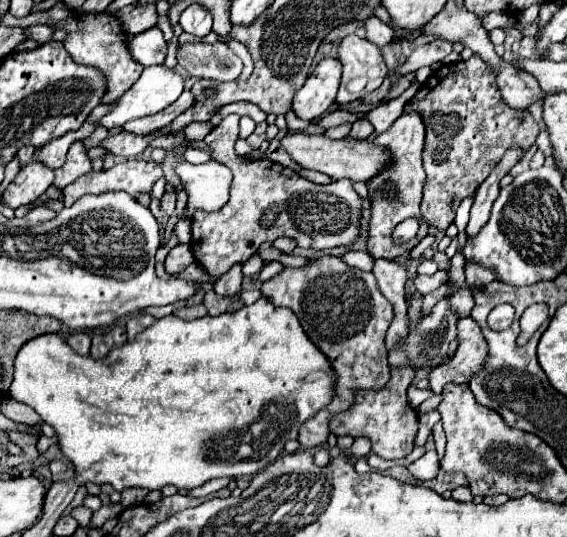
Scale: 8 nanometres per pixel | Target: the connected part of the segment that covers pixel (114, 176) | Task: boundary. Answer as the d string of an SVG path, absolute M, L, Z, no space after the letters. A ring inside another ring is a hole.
M130 159L126 163L114 165L106 171L92 171L88 175L82 175L74 183L70 183L66 189L62 189L62 201L64 207L70 207L76 199L88 193L104 193L104 191L126 191L132 197L136 193L144 191L150 193L154 181L162 177L162 169L156 163L142 161L142 159Z

